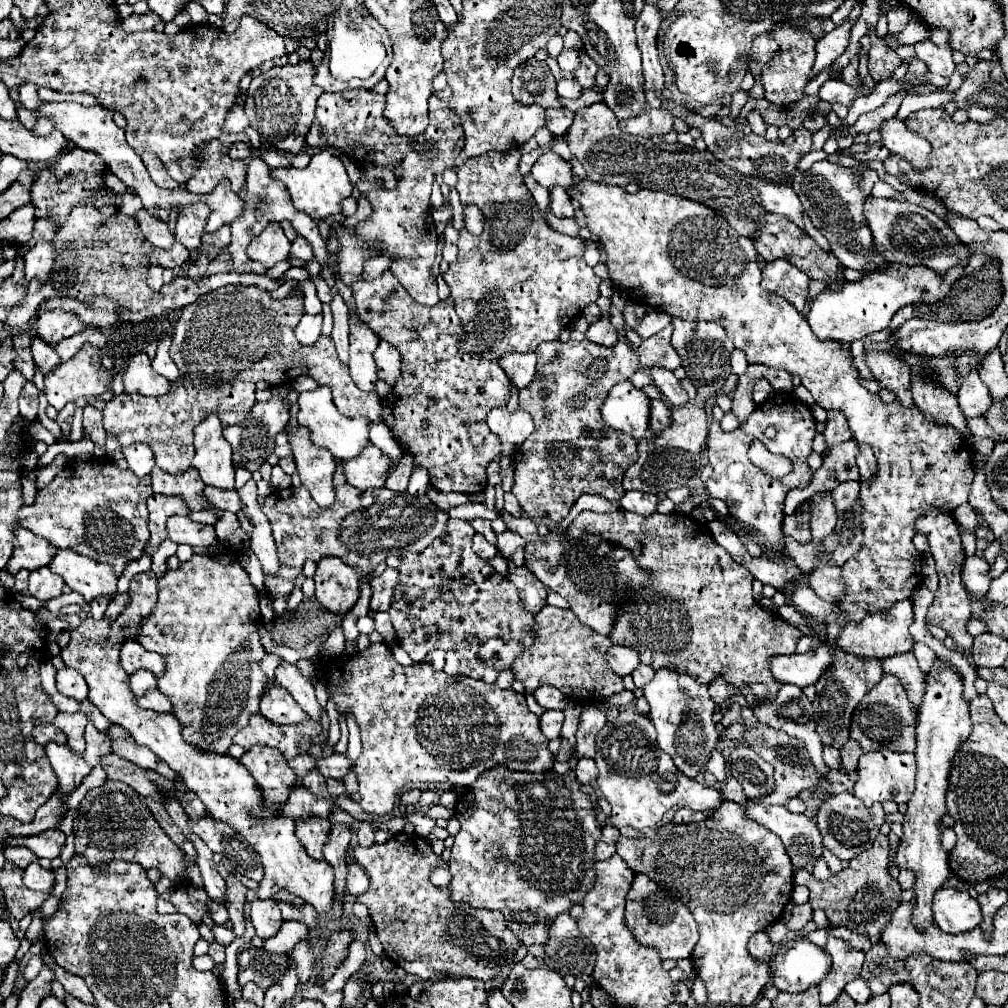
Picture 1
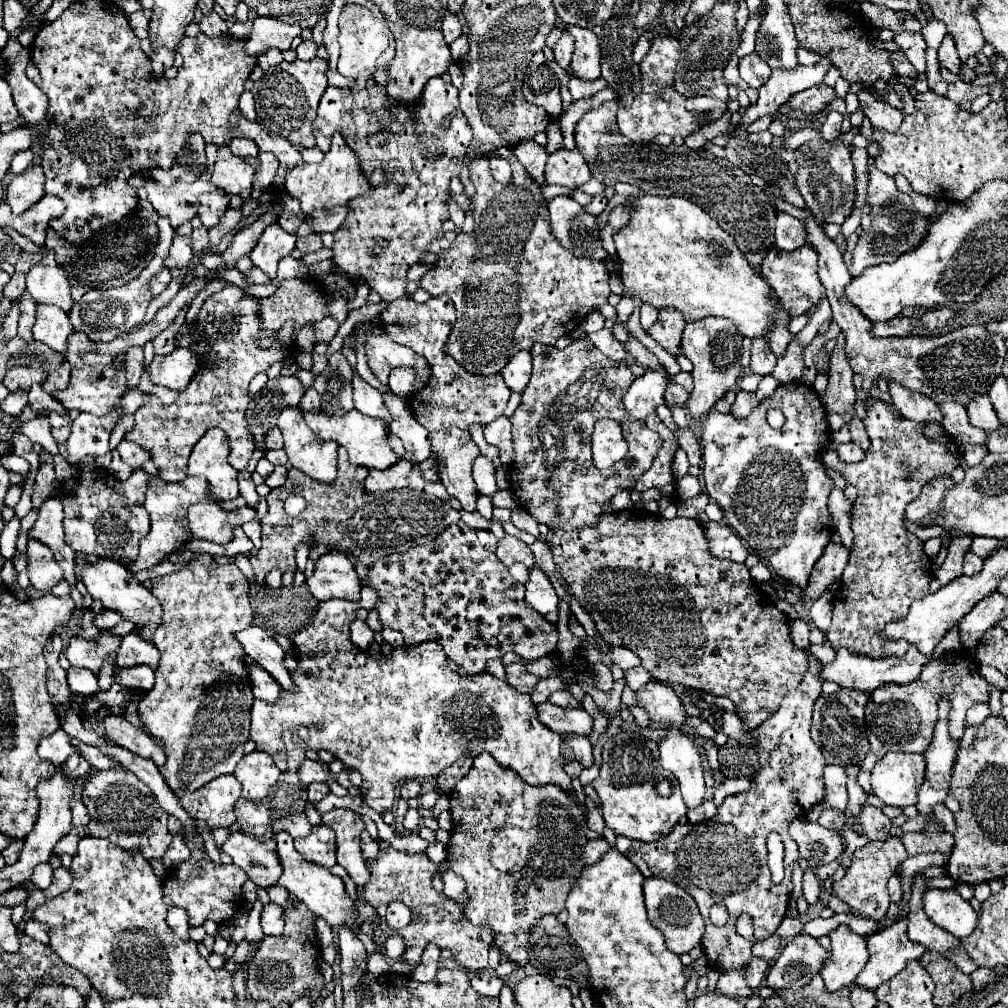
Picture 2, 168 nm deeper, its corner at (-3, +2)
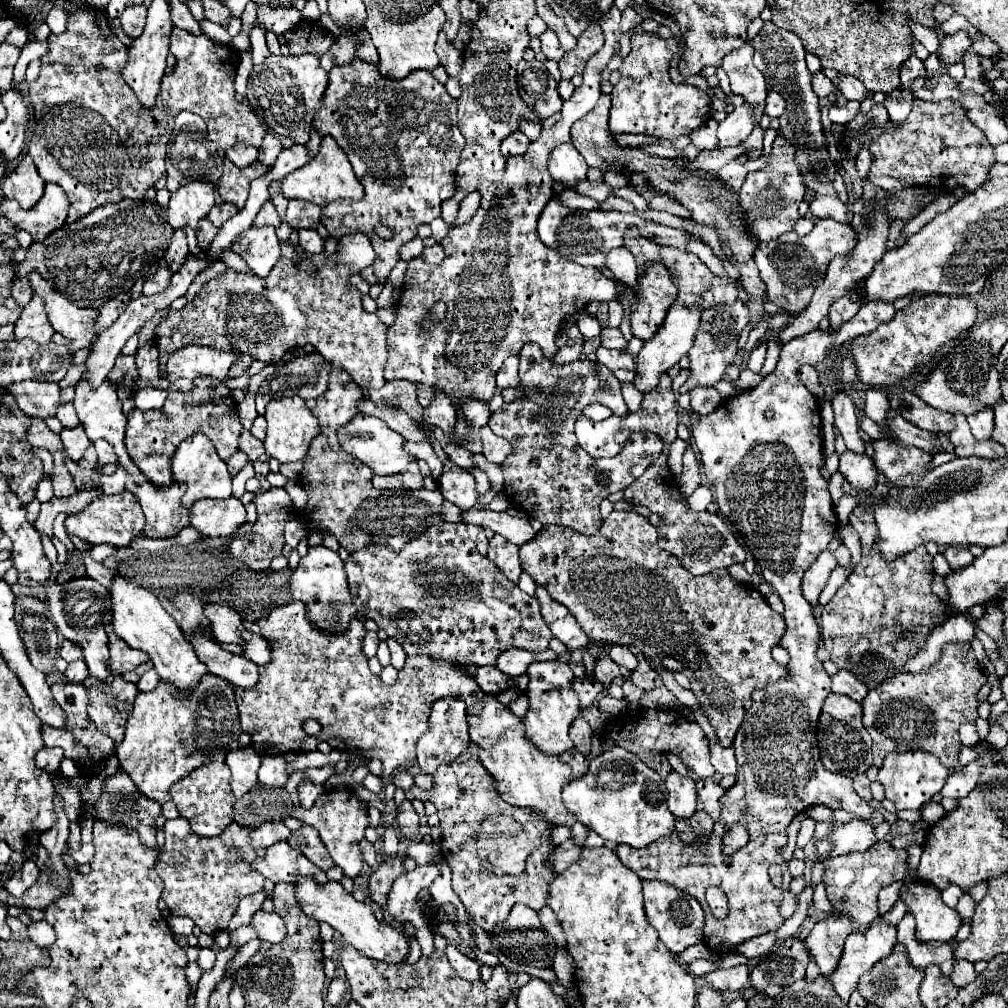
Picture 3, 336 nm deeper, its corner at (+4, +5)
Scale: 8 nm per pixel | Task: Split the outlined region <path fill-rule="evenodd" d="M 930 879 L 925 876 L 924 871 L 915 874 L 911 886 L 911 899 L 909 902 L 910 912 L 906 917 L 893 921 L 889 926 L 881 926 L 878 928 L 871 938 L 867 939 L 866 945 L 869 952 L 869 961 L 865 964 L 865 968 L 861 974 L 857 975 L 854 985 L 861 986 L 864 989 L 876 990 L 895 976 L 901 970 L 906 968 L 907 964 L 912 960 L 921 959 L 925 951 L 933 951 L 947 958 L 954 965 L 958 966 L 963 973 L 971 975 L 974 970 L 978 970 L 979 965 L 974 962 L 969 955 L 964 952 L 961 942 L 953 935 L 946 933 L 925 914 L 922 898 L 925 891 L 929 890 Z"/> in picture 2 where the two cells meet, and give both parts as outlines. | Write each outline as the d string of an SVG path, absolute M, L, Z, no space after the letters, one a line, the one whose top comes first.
M924 871L915 874L911 886L911 899L909 902L910 912L907 914L908 928L906 933L909 939L925 946L926 951L933 951L947 958L958 966L963 973L971 975L978 970L979 965L964 952L961 942L953 935L946 933L925 914L922 898L925 891L929 890L930 879L925 876Z
M903 917L893 921L890 926L881 926L872 933L873 936L866 941L869 961L865 964L861 974L857 975L854 985L861 986L864 989L876 990L887 980L890 980L893 976L899 974L901 970L904 970L909 962L921 959L926 948L909 939L906 933L907 928L907 917Z

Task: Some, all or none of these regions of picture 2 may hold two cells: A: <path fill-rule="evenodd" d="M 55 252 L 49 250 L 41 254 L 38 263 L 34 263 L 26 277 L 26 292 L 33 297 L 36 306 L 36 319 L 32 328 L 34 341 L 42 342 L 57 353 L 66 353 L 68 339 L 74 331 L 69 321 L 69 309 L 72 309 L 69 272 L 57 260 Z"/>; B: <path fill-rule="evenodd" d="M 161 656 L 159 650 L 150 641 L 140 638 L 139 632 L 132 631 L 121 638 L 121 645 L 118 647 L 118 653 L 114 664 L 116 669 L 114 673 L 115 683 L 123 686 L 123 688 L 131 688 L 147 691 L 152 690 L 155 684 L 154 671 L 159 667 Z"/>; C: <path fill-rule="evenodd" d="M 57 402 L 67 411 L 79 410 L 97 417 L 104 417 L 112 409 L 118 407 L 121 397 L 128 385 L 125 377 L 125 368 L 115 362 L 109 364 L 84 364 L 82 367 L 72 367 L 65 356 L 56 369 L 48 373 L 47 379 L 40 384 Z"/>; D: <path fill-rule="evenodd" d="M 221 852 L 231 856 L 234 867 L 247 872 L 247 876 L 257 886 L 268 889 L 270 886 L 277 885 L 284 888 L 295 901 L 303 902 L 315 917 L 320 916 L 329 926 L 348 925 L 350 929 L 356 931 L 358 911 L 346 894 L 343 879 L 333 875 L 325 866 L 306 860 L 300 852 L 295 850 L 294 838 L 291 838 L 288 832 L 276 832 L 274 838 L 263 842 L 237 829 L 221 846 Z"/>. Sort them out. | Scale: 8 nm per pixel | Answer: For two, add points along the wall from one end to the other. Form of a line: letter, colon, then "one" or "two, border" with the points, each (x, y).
A: two, border (37, 303), (56, 304), (67, 313)
B: two, border (117, 668), (145, 664), (153, 671)
C: two, border (72, 367), (67, 385), (64, 388), (55, 389), (50, 394)
D: two, border (274, 838), (275, 850), (281, 867), (281, 873), (275, 882), (276, 884)

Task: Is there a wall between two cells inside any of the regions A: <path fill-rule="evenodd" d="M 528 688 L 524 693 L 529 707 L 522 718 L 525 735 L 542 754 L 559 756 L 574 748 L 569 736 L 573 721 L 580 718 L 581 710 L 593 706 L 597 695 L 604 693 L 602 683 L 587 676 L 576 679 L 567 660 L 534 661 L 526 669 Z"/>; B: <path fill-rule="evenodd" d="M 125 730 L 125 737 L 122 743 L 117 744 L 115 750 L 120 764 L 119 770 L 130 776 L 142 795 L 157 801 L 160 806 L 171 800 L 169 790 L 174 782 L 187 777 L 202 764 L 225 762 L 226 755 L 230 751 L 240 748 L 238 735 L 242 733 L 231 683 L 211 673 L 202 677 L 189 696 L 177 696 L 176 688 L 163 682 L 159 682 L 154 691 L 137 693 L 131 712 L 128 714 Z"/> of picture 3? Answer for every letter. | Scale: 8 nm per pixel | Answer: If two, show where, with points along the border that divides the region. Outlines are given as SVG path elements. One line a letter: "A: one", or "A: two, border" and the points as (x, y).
A: two, border (575, 678), (571, 682), (571, 689), (577, 696), (578, 705), (581, 709)
B: one

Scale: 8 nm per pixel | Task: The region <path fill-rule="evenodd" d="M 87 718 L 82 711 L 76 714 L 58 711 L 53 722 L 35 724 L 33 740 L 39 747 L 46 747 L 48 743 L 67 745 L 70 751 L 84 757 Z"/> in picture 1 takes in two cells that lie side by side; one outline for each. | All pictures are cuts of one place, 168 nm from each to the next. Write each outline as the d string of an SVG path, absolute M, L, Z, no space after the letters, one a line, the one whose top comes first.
M58 711L58 715L54 717L53 722L51 722L54 727L62 730L67 736L67 746L70 751L84 757L85 748L85 738L84 730L86 727L88 716L82 711L76 714L68 714L63 711Z
M37 723L33 729L33 740L39 747L46 747L48 743L67 745L67 736L52 723Z

